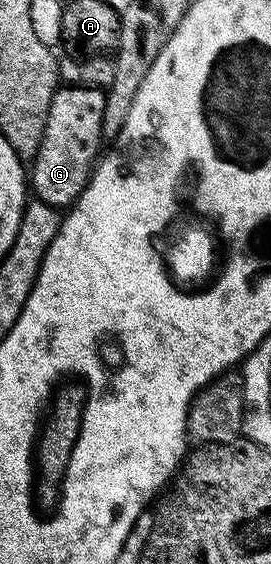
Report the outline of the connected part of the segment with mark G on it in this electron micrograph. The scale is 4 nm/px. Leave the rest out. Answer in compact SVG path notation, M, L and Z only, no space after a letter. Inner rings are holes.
M85 84L56 88L53 102L49 102L49 118L45 118L41 146L29 168L29 188L35 191L32 192L34 199L67 210L83 193L105 144L103 119L106 97L104 89Z

